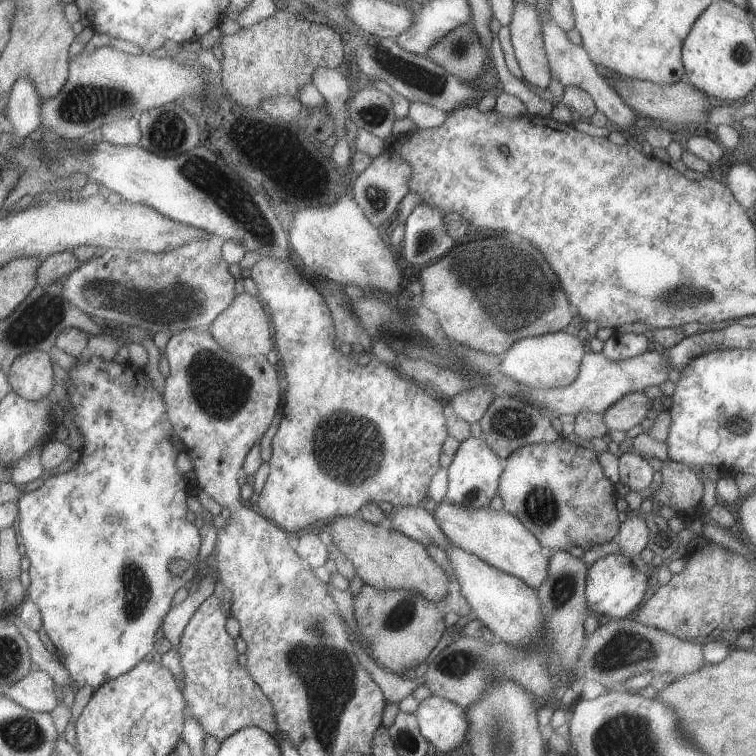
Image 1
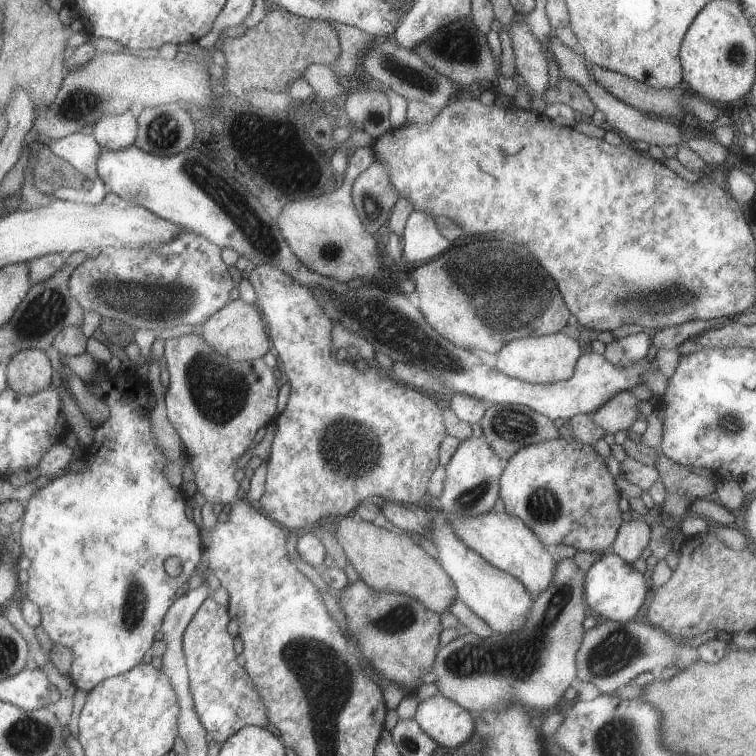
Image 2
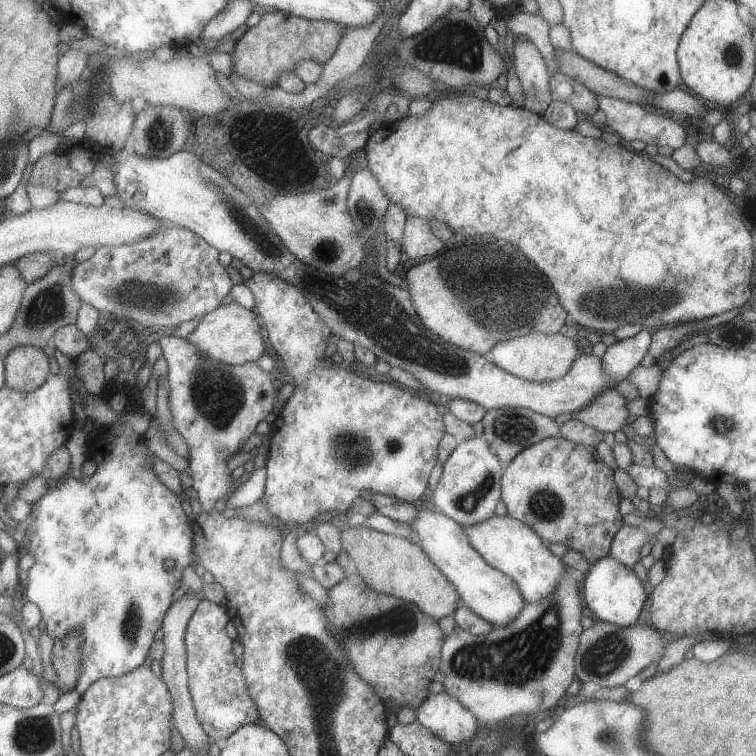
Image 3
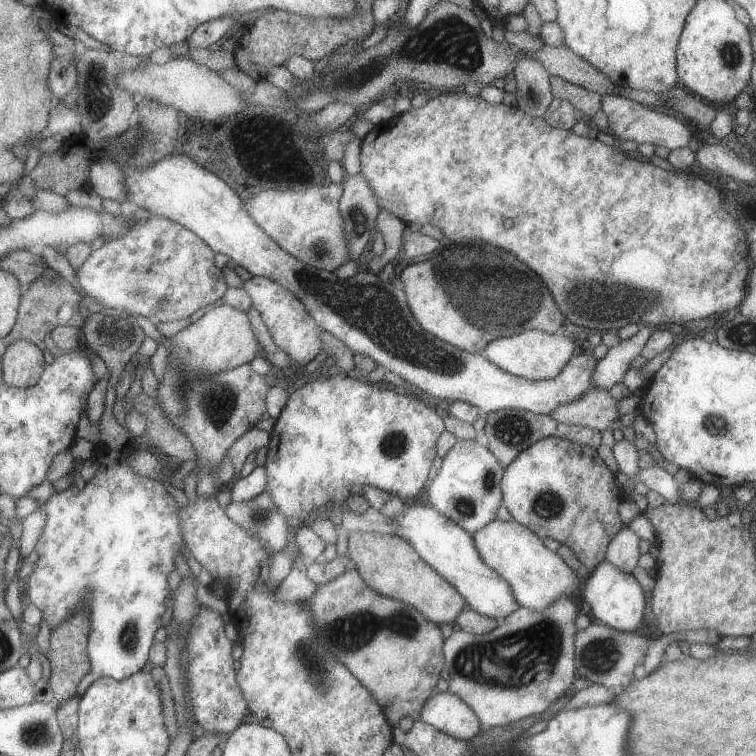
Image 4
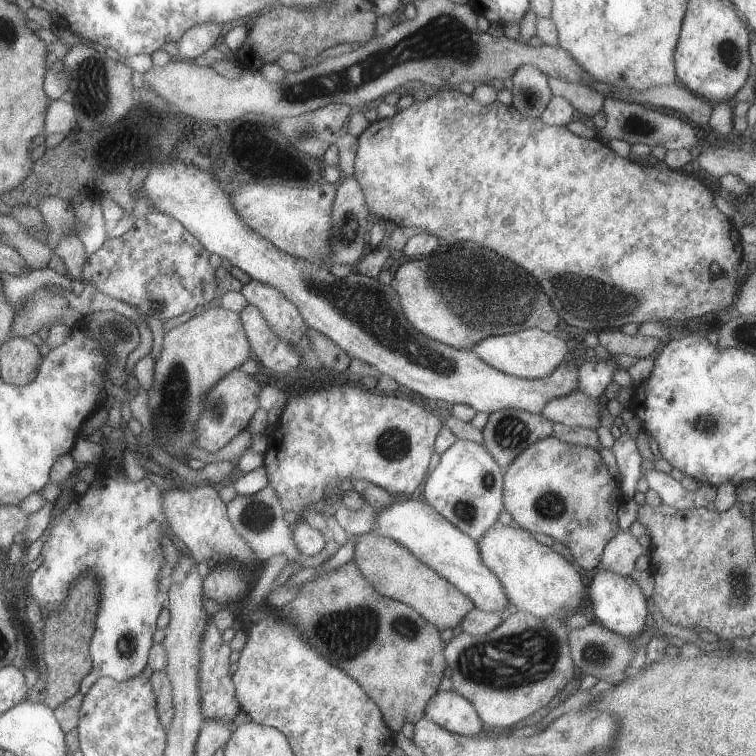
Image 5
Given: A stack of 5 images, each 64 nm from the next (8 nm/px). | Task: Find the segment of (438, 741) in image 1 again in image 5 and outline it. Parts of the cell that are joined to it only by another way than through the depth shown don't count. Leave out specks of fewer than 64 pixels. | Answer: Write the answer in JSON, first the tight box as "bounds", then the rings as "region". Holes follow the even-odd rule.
{"bounds":[423,689,482,737],"region":[[[453,689],[433,694],[426,702],[423,717],[459,736],[471,737],[481,732],[482,722],[473,705]]]}

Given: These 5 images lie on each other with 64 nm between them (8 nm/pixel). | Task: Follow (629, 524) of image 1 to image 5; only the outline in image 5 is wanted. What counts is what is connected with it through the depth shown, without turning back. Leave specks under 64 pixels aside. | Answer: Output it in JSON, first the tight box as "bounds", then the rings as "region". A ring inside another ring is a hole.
{"bounds":[600,531,649,576],"region":[[[619,531],[604,546],[600,568],[621,576],[630,576],[637,557],[648,551],[649,548],[641,548],[629,531]]]}

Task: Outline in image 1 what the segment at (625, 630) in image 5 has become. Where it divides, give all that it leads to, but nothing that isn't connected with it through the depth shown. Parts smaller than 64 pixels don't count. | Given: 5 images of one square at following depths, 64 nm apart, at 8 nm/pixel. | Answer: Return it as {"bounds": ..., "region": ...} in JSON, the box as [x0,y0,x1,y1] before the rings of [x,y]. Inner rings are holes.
{"bounds":[584,553,646,619],"region":[[[609,553],[603,558],[598,558],[588,566],[584,582],[586,603],[591,614],[594,616],[605,614],[614,619],[630,616],[643,602],[646,579],[644,572],[640,571],[623,553]]]}

